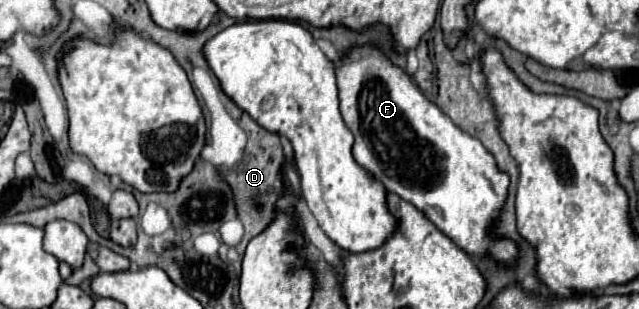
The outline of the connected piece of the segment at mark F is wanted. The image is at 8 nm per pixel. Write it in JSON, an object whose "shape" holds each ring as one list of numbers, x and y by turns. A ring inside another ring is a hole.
{"shape":[[369,47,355,49,341,61,341,67,337,69,337,85,343,121,355,137,353,159,369,169,389,193,415,205,441,233,471,257,477,261,489,259,501,269,513,269,519,259,519,245,505,235,493,233,493,225,503,213,509,195,509,173,499,169,493,153,489,153,479,139,453,125,453,121,411,83,411,77,391,65,381,51]]}

